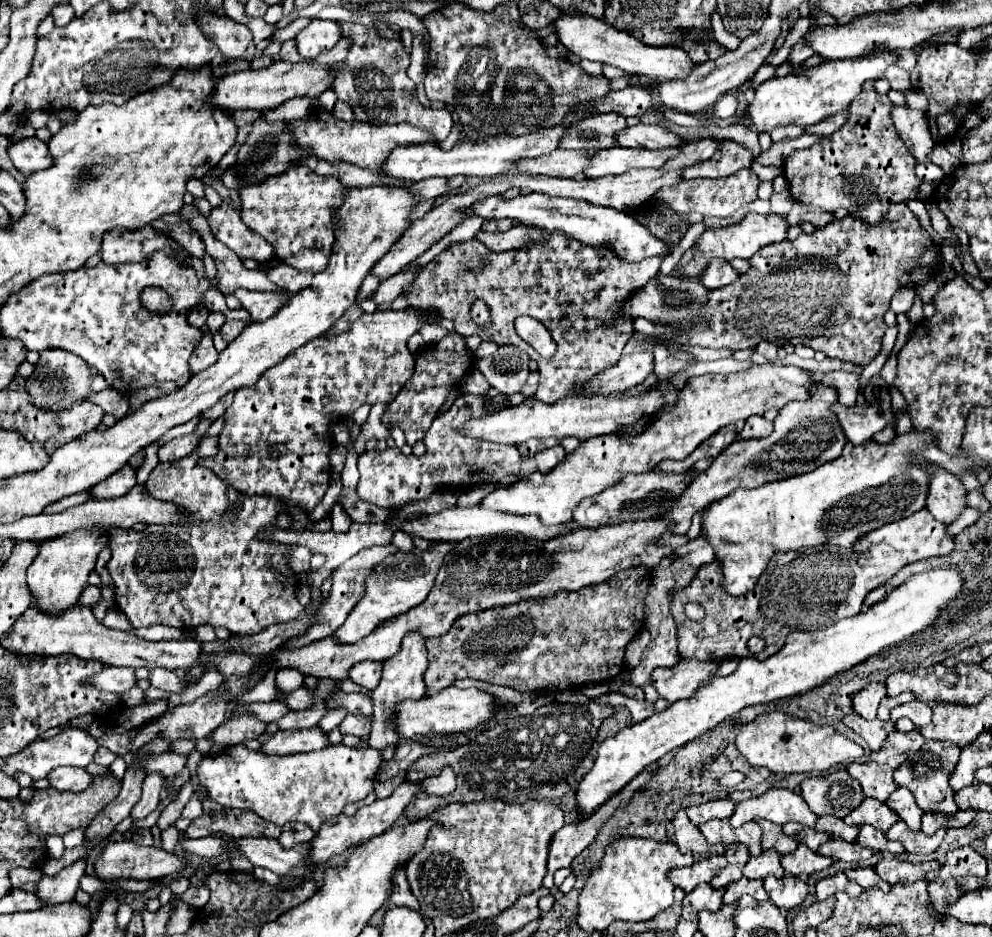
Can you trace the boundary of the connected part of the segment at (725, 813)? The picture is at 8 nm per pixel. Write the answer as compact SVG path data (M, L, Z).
M715 799L715 801L707 801L699 807L689 807L687 815L693 825L701 825L711 819L729 819L733 815L733 811L735 811L735 803L731 799Z

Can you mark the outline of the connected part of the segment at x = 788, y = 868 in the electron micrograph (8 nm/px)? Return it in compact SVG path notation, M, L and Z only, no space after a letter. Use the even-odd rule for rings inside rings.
M799 845L793 853L781 857L781 865L783 865L787 875L795 875L795 877L807 879L809 875L831 867L833 859L831 857L823 857L823 855L815 853L815 851L811 851L809 847L805 847L805 845Z

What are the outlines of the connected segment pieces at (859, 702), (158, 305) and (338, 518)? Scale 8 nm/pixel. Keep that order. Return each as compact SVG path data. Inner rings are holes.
M871 683L865 687L861 693L853 697L853 709L865 719L875 719L877 717L877 707L879 701L887 695L887 687L883 683Z
M149 287L149 289L141 291L141 305L153 313L167 313L171 309L171 299L165 289Z
M335 503L333 507L331 507L331 523L333 523L333 529L335 531L347 531L349 529L349 525L351 525L351 519L349 519L349 515L345 513L345 509L343 509L343 505L339 503Z

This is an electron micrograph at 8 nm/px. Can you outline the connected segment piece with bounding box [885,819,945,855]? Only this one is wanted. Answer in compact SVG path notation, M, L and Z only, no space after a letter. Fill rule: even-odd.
M899 819L885 835L893 841L899 841L905 847L905 851L915 853L915 855L925 855L925 853L933 853L939 849L939 845L945 837L945 829L939 829L935 835L925 835L923 831L911 831Z

